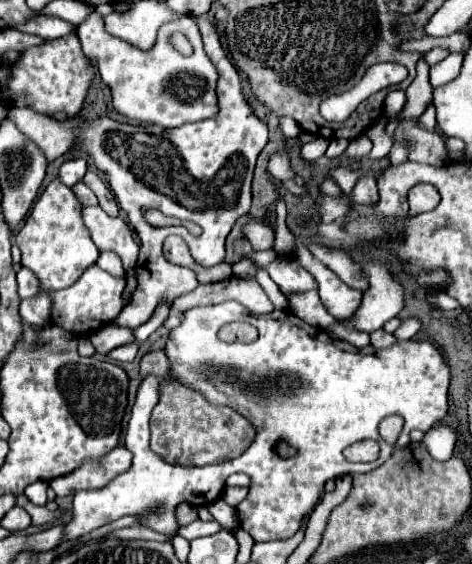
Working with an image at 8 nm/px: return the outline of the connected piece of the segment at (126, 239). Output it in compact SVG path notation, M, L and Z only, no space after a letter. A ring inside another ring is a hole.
M83 207L81 213L97 249L115 251L123 261L123 269L131 269L137 263L139 243L131 237L129 225L121 217L109 217L101 207Z

